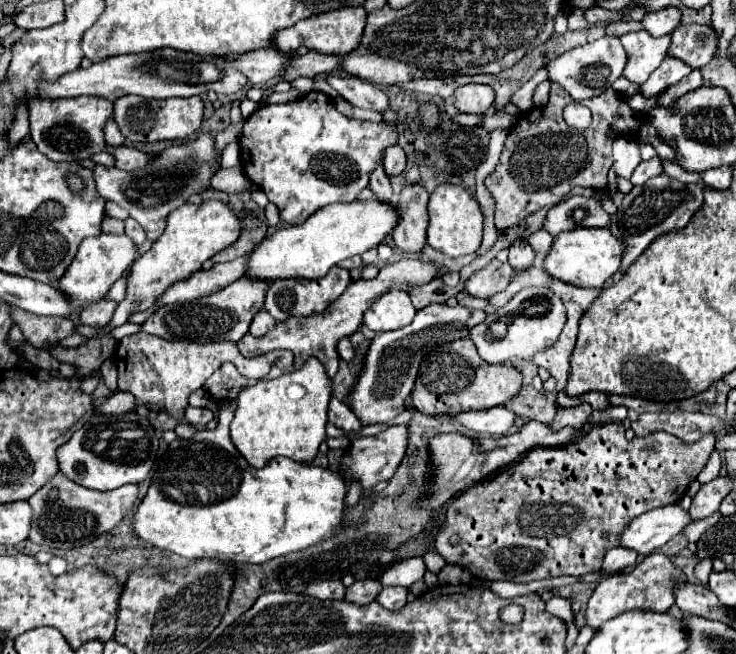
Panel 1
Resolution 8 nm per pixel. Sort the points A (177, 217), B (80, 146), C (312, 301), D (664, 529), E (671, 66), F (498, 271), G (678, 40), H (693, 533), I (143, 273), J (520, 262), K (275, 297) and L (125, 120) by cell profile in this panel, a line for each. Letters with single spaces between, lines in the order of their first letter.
A I
B
C K
D
E
F
G
H
J
L

